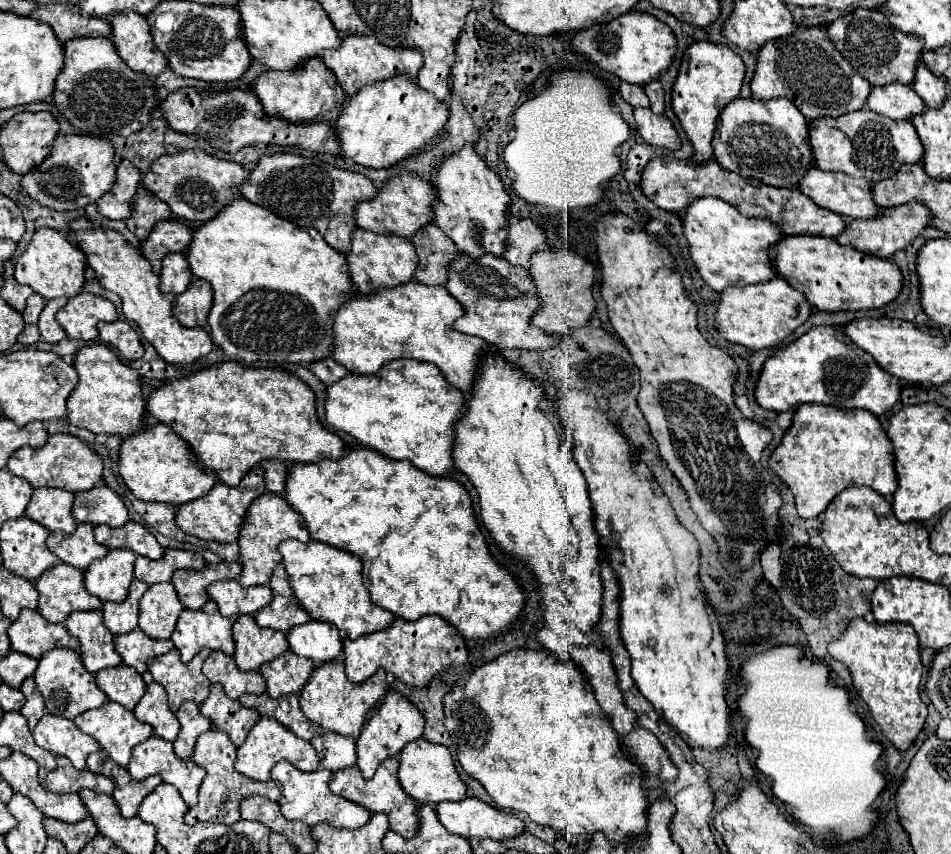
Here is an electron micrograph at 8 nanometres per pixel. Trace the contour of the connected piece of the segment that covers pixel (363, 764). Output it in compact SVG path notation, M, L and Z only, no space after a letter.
M386 692L380 700L380 706L374 710L370 720L364 724L358 740L356 740L356 754L358 754L358 768L364 778L372 778L382 760L396 756L408 742L418 740L424 732L424 716L418 712L410 700L400 696L400 692Z

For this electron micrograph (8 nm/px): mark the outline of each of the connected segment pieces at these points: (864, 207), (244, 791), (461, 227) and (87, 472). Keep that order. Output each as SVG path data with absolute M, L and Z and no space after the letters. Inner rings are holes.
M810 168L800 182L800 190L818 206L832 210L848 220L876 218L880 214L878 204L874 204L874 200L872 200L872 186L862 178L850 178L846 174L834 174L834 172L824 172L820 168ZM852 184L854 184L854 188L852 188Z
M208 730L204 732L198 742L196 742L196 750L194 750L194 756L192 760L200 766L206 768L206 776L200 784L200 792L198 792L198 804L194 808L190 808L184 816L184 822L186 824L194 824L196 820L210 820L210 822L222 822L222 824L234 824L240 820L240 802L244 798L250 798L250 796L262 796L262 798L268 798L272 802L278 800L280 796L280 790L278 786L268 780L268 782L256 782L256 780L250 780L246 776L242 776L240 772L236 772L234 768L234 760L236 760L236 748L234 744L230 742L230 738L226 736L226 732L222 730Z
M466 144L458 154L448 156L444 164L434 172L438 184L438 200L434 204L434 224L456 244L460 254L480 258L484 254L502 256L506 250L506 210L510 196L502 180L486 166L476 150Z
M52 434L42 448L24 446L22 450L16 450L8 460L8 470L14 476L28 480L32 488L54 486L66 492L82 492L102 482L102 458L72 434Z

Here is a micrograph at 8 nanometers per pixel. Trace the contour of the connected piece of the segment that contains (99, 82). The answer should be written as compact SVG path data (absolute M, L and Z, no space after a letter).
M74 38L74 40L66 42L64 68L56 78L54 102L56 102L58 110L68 118L68 122L80 134L90 134L90 136L98 136L98 138L110 138L110 136L118 134L118 136L126 138L126 136L142 130L150 122L152 110L158 106L156 90L152 86L154 86L154 82L150 76L138 74L126 66L126 62L114 50L112 40L108 40L108 38Z

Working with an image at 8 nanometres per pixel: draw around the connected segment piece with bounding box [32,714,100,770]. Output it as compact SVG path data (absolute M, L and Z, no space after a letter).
M44 714L32 736L40 748L56 756L66 756L78 770L86 768L86 758L90 752L100 750L100 744L92 736L82 734L80 728L76 728L68 718L58 718L54 714Z

